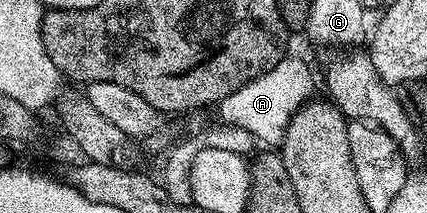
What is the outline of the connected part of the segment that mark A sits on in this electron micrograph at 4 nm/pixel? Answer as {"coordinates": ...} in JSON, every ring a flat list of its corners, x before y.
{"coordinates":[[286,55,274,69,221,99,217,105,218,118,224,124,247,130,260,144,265,143,264,146,277,147,285,136,291,117,314,96,314,87,308,65,297,57]]}

